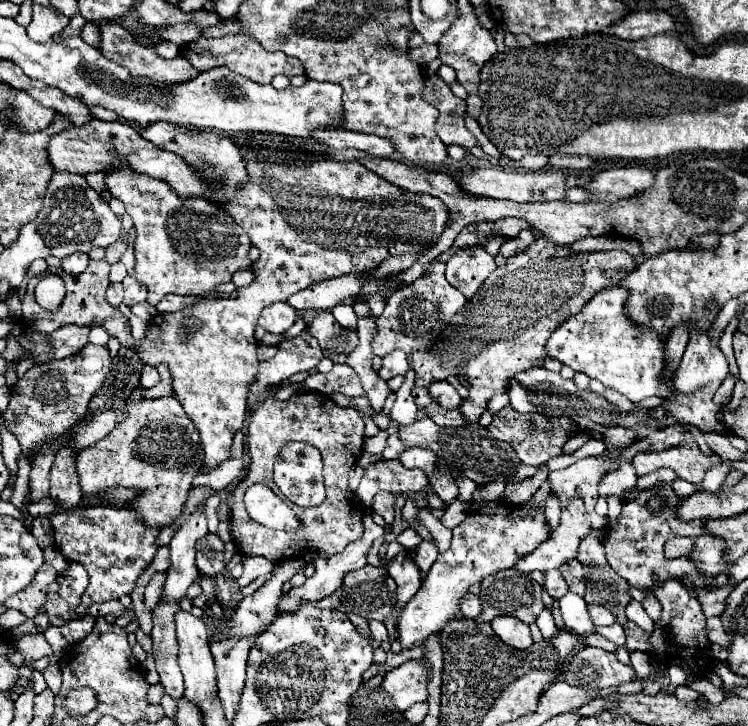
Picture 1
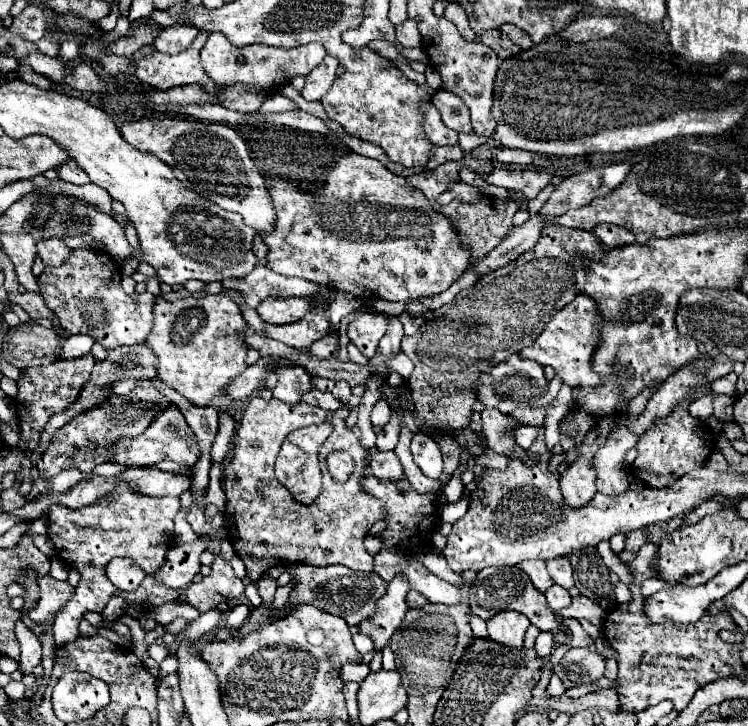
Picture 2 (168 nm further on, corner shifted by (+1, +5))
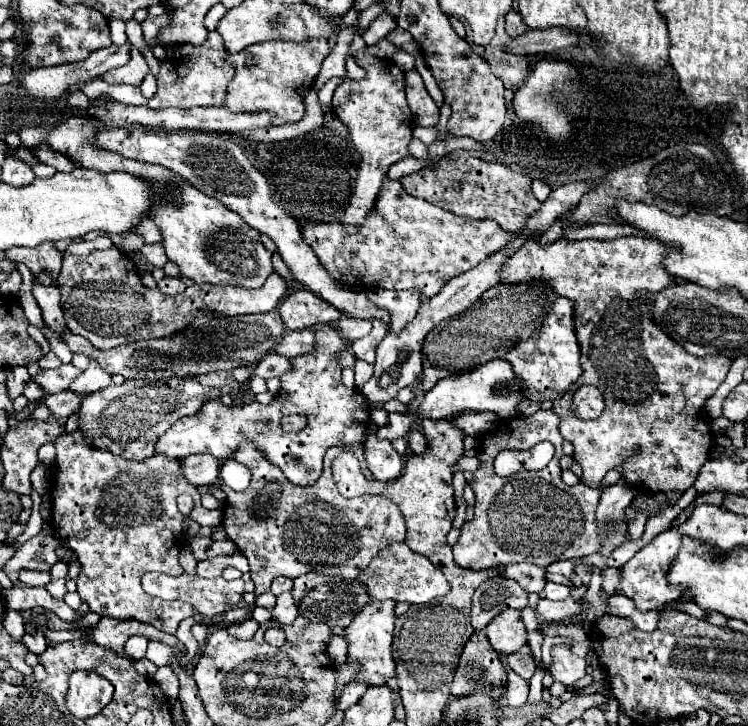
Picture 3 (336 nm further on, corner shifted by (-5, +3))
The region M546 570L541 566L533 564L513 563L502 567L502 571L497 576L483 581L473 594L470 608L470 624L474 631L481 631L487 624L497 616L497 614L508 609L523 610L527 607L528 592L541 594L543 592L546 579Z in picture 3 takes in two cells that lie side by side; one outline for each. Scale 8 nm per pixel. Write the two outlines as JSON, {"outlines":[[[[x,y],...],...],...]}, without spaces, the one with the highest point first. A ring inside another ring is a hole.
{"outlines":[[[[525,562],[508,564],[502,567],[500,573],[501,577],[515,581],[516,584],[521,586],[522,590],[529,593],[541,594],[546,583],[545,568]]],[[[501,573],[483,581],[473,594],[470,624],[474,631],[481,631],[497,614],[508,609],[523,610],[527,607],[528,591],[515,581],[501,577]]]]}

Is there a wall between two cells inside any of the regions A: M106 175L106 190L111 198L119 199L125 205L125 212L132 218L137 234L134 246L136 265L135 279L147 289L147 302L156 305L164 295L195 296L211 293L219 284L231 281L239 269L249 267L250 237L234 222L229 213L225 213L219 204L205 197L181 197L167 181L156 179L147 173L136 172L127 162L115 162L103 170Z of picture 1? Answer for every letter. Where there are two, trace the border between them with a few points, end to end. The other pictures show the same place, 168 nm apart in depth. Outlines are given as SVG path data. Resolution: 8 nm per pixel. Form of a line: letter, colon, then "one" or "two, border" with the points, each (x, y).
A: one

